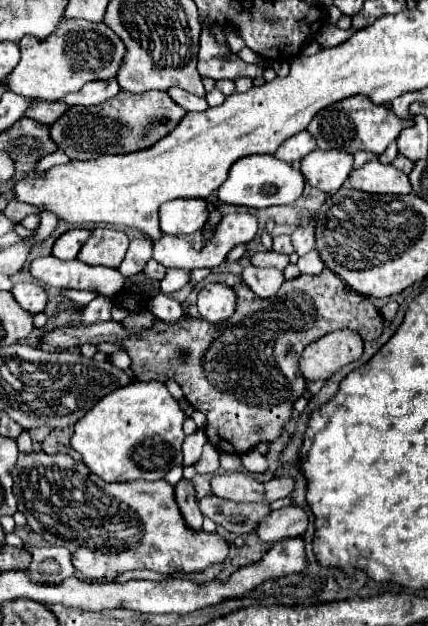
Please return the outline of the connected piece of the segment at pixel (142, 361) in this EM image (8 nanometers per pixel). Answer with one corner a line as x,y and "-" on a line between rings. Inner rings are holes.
323,269
319,275
299,275
295,279
285,279
277,295
269,299
257,297
245,283
235,285
235,291
237,291
237,311
227,321
209,323
209,321
181,319
175,325
155,321
155,325
149,331
143,331
141,335
125,331
123,325
115,321
95,323
89,327
65,325
55,327
53,331
47,331
43,337
39,337
39,345
51,345
57,349
79,347
85,343
97,345
101,341
123,345
133,361
131,367
137,381
161,381
161,383
175,381
177,385
181,385
185,399
197,411
203,411
207,415
205,433
209,437
209,443
219,451
241,455
253,449
259,441
273,441
281,435
283,425
291,417
293,403
305,391
305,377
299,373
297,361
309,343
337,329
351,329
357,331
363,341
373,341
383,331
383,317
367,297
349,289
329,269
-
181,349
187,353
179,355

